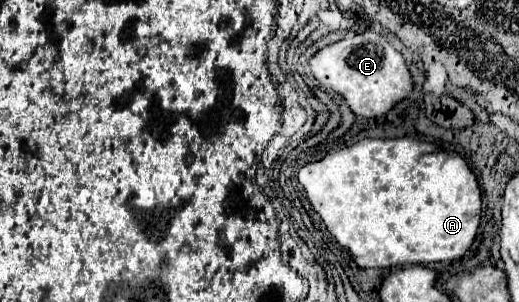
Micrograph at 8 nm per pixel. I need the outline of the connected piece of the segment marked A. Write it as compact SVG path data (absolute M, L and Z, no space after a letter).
M365 138L299 170L299 182L337 242L353 254L361 268L393 268L433 264L461 258L477 238L481 224L481 188L459 152L445 152L419 138Z

